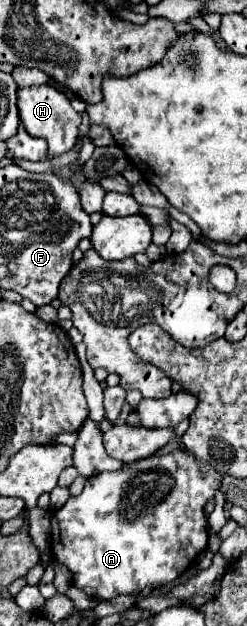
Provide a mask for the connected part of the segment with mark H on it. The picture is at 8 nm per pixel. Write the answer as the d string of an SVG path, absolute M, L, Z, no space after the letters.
M51 85L19 87L17 89L17 109L19 109L19 119L25 131L33 137L43 137L49 143L49 157L67 153L75 145L77 135L79 135L81 115L71 107L69 99L55 87Z

